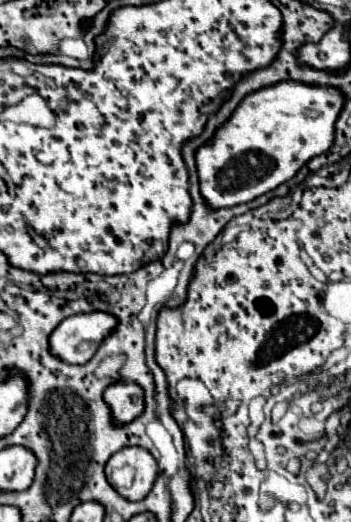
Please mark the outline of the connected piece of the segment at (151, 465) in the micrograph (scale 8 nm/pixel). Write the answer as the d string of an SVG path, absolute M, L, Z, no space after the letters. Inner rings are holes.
M124 447L106 463L106 477L110 485L130 501L144 499L152 489L158 475L158 465L152 453L144 447ZM118 471L126 471L126 481L118 477Z

